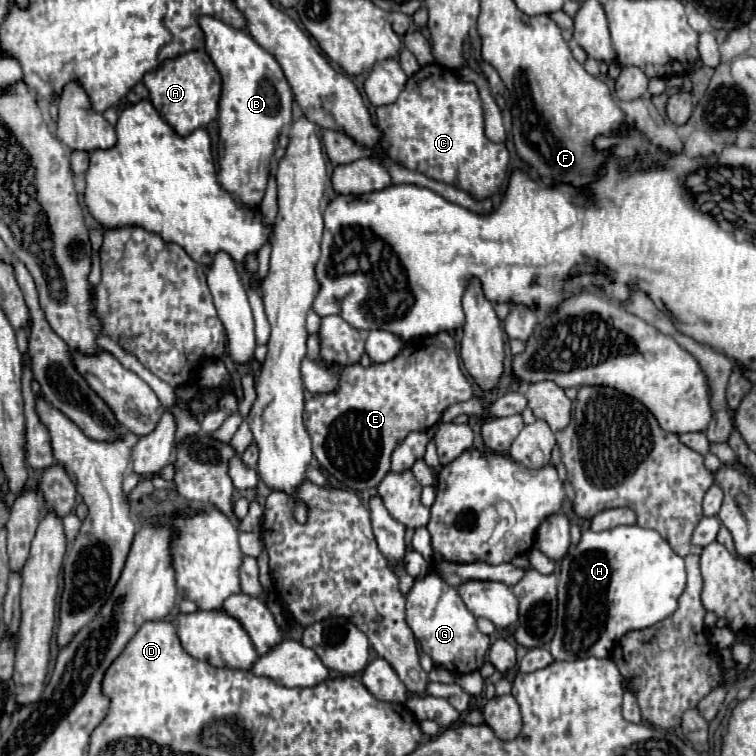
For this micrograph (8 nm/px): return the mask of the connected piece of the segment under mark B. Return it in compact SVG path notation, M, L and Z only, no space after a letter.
M200 17L200 27L206 35L206 53L222 75L222 95L218 101L218 137L224 149L218 159L218 183L224 191L236 195L242 207L256 211L268 185L278 135L282 127L294 121L294 95L278 61L268 51L264 51L246 31L234 29L232 25L214 17Z

